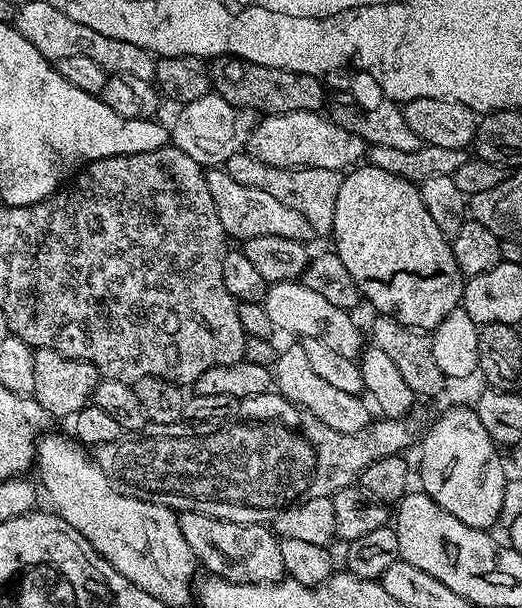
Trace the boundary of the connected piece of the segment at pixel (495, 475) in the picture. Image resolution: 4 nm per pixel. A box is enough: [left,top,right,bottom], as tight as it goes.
[419,408,505,528]

